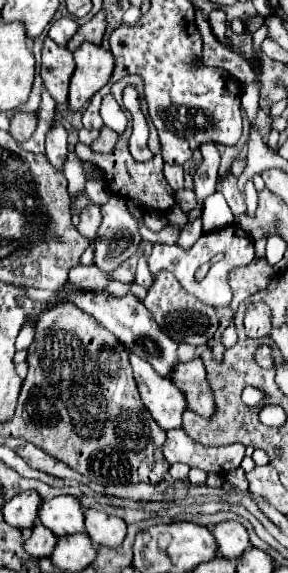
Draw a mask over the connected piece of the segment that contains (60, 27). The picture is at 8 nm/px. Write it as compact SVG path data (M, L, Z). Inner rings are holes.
M63 17L63 19L57 19L57 21L53 21L53 25L51 25L51 29L49 29L49 37L57 43L57 45L61 45L61 47L65 47L67 45L67 41L73 37L73 33L77 31L77 21L73 19L73 17Z

